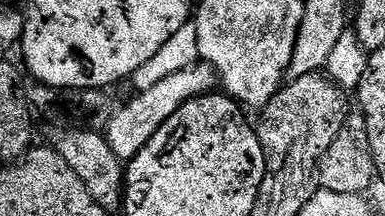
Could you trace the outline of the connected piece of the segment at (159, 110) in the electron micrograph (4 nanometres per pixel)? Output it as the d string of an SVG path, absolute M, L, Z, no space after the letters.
M196 61L193 67L184 67L181 71L176 71L173 75L168 75L165 79L157 81L153 87L148 87L144 92L133 94L127 100L124 107L117 106L112 113L112 120L108 122L106 128L106 138L110 149L114 149L116 156L122 161L131 161L141 149L162 129L169 117L178 109L182 109L184 103L197 99L200 95L207 95L213 90L212 86L217 86L218 76L214 68L203 61Z

